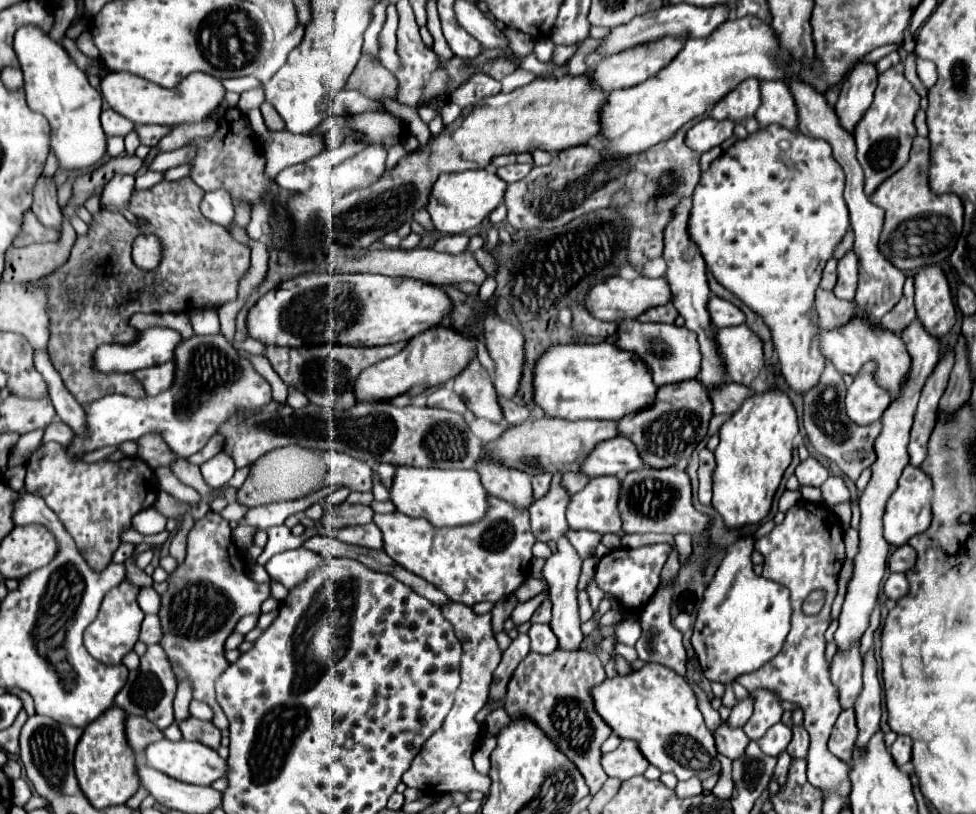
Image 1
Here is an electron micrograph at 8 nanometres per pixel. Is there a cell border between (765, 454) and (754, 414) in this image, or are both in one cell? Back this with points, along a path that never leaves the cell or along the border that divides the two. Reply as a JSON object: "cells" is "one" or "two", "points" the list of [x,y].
{"cells":"one","points":[[759,454],[764,443]]}

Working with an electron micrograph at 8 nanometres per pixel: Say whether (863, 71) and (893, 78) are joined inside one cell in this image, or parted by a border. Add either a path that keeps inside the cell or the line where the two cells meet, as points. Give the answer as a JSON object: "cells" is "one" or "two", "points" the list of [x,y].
{"cells":"two","points":[[853,133],[857,122],[861,120],[865,110],[872,104],[874,93],[878,86],[879,74]]}

